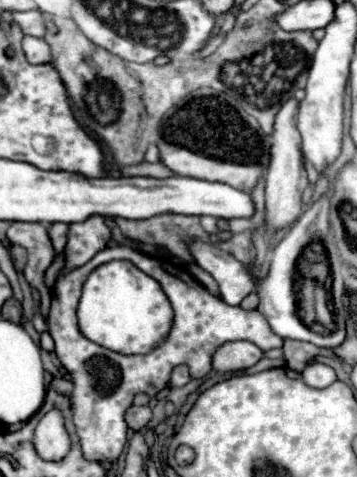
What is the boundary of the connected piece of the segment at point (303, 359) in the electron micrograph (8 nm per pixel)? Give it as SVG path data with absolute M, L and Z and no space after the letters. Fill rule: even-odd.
M286 338L284 340L284 346L282 346L282 352L284 352L284 360L286 360L286 366L300 372L308 362L312 362L314 356L318 354L326 354L326 356L334 356L332 352L328 350L322 350L310 342L300 342L300 340L290 340Z

